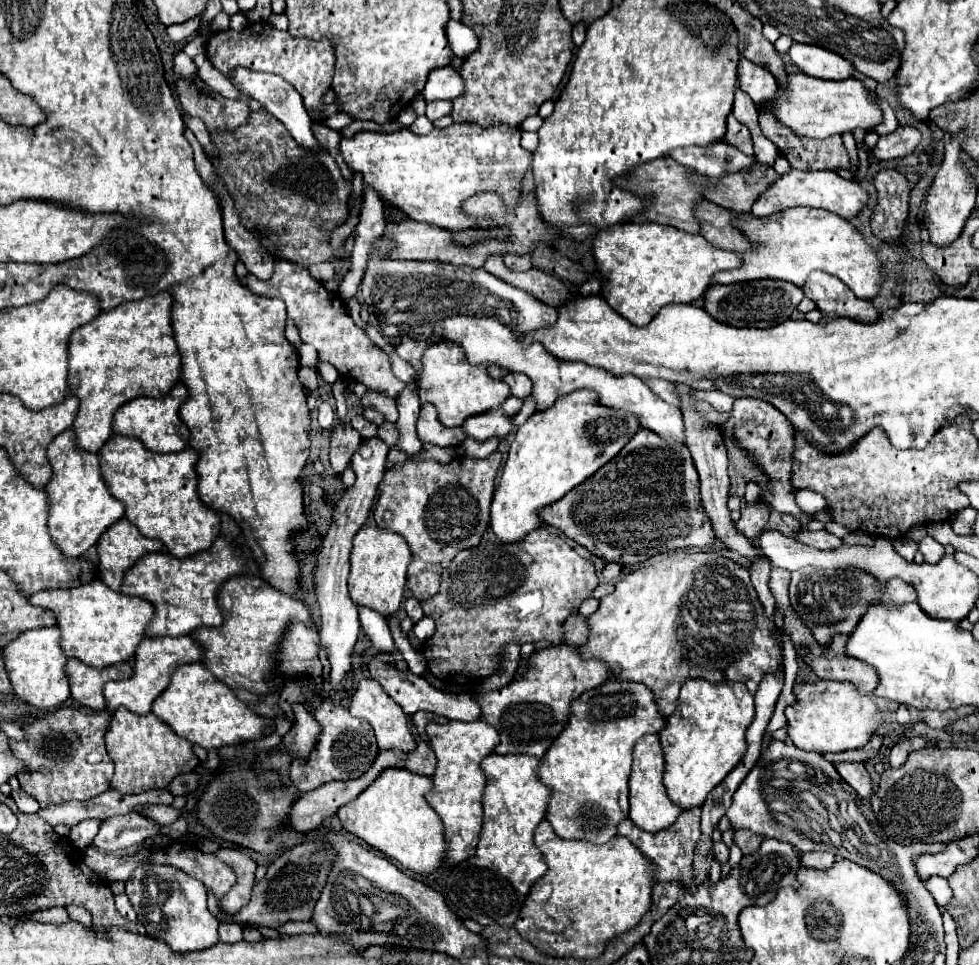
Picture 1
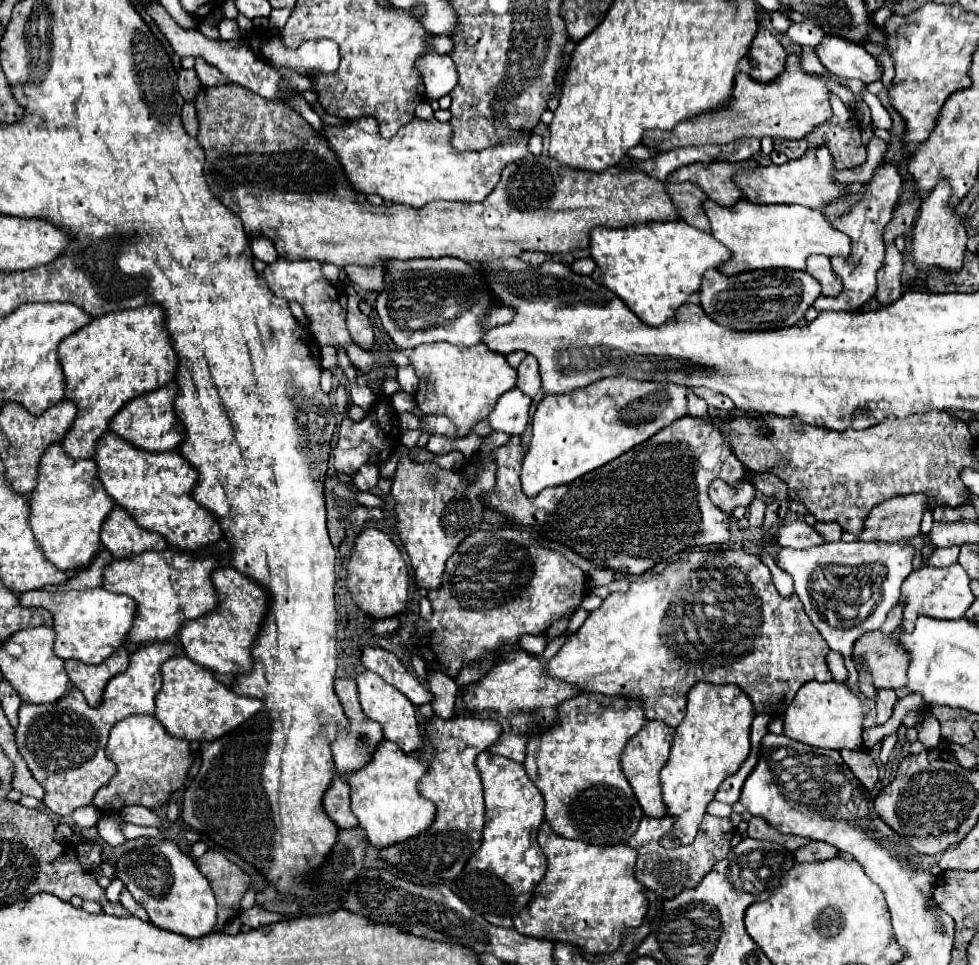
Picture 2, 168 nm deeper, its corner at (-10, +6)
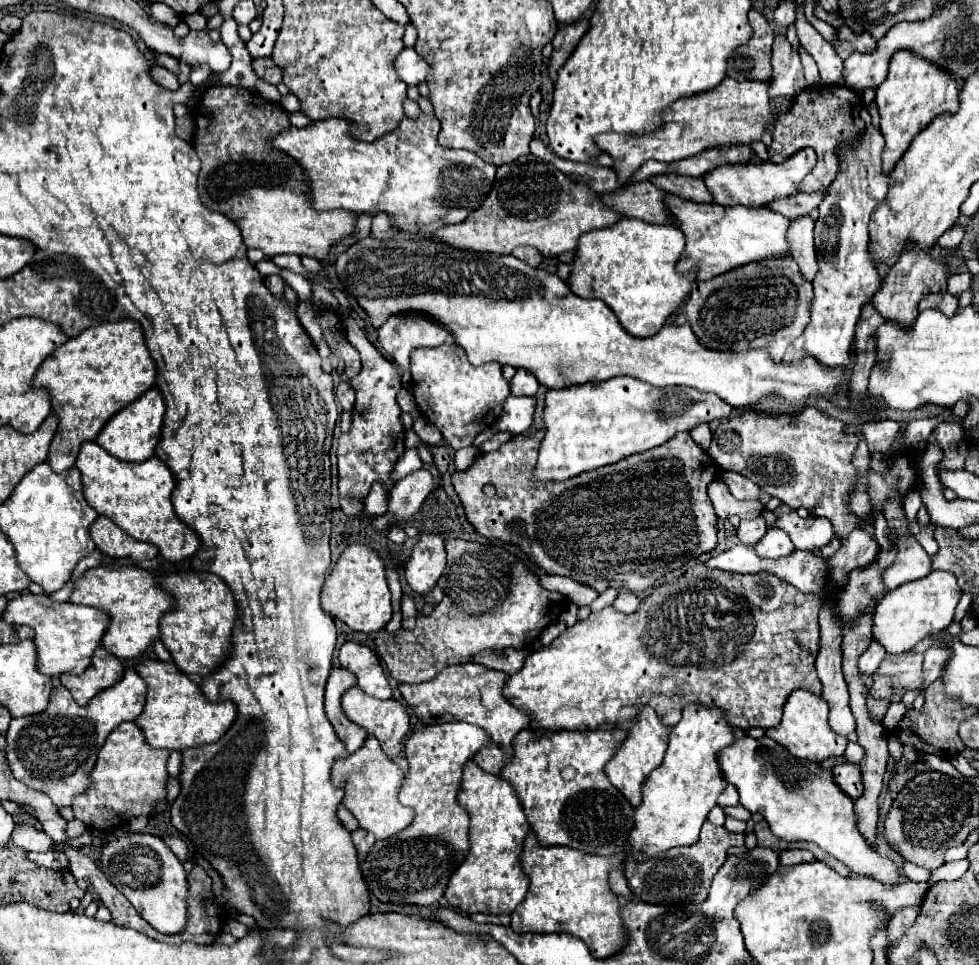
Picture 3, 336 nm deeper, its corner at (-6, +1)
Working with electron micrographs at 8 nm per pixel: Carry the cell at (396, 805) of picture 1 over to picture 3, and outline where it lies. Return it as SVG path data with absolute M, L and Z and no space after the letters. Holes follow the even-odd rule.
M369 735L363 747L357 749L353 755L337 759L333 763L331 779L335 787L341 787L345 791L343 805L359 821L359 827L371 831L377 839L387 839L407 829L415 819L415 811L397 801L401 783L405 779L405 771L401 771L401 767L383 753L379 741L373 735Z

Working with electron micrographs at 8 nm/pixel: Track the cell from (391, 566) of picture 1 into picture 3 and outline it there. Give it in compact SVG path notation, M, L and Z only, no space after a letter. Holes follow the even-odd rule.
M365 543L349 545L323 585L321 603L329 615L345 621L353 631L375 633L385 629L391 621L391 591L387 587L387 571L381 557Z

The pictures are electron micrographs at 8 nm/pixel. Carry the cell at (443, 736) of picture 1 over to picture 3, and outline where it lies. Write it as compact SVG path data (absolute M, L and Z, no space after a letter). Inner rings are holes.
M471 723L425 725L413 731L411 737L405 741L405 757L409 761L409 771L405 773L405 781L399 791L399 801L415 809L415 819L405 831L389 837L387 841L377 841L361 867L367 887L379 901L405 903L405 905L413 903L413 905L429 907L445 893L451 875L465 861L469 853L469 813L457 801L463 765L485 743L487 743L487 733Z

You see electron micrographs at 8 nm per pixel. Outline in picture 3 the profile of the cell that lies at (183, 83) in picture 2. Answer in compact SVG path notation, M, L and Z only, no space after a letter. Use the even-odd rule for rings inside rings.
M153 65L151 75L153 75L153 79L155 79L159 85L163 85L163 87L169 89L169 91L177 91L177 89L181 87L179 79L177 79L171 71L167 71L165 67L161 67L161 65Z

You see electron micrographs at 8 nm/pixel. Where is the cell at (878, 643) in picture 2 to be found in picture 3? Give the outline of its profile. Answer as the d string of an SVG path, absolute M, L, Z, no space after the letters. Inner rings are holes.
M903 651L897 655L887 653L875 675L877 677L891 677L905 691L915 689L923 683L921 663L923 663L923 653L917 653L917 651Z

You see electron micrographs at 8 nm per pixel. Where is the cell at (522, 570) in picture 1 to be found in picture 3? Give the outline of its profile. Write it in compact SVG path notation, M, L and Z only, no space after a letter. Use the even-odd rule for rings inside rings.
M447 539L447 565L437 581L437 587L445 593L443 601L429 613L417 615L415 629L399 629L397 633L379 631L377 633L377 655L399 683L425 683L435 679L445 667L467 663L473 653L481 649L525 649L527 643L539 637L543 627L553 621L553 607L565 605L565 597L559 591L547 591L541 583L537 573L527 569L527 565L511 555L501 545L481 545L477 541L463 541L463 539Z

